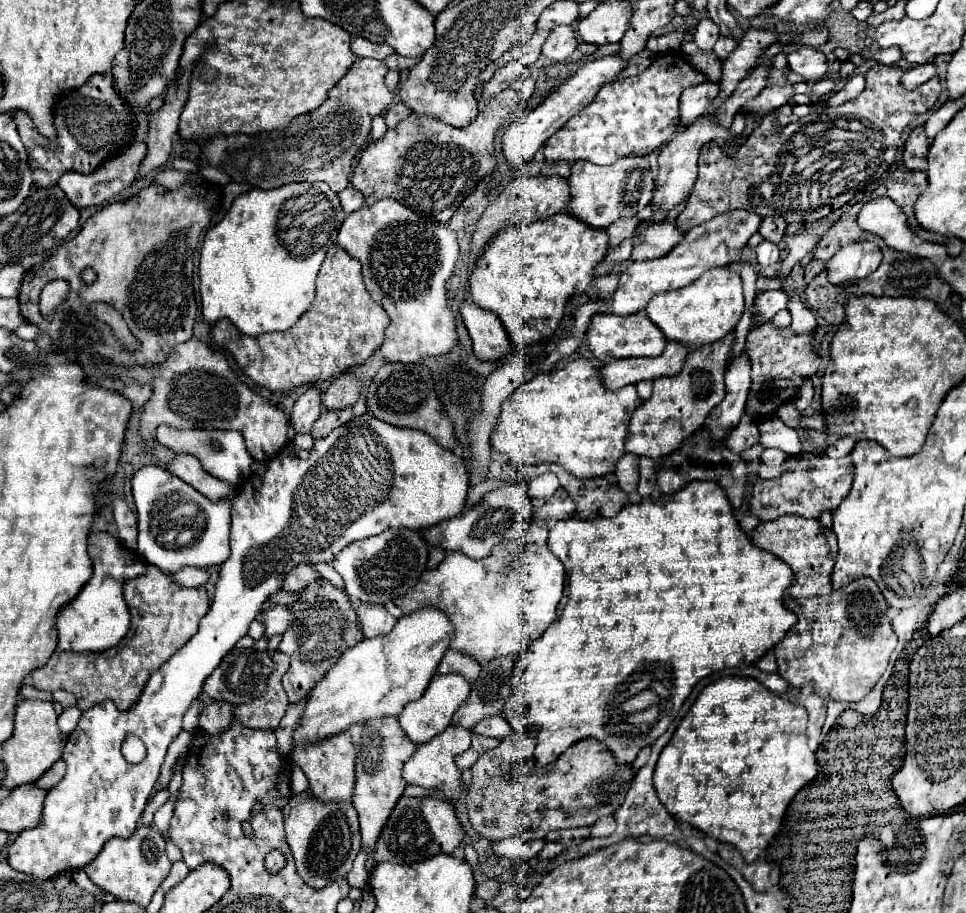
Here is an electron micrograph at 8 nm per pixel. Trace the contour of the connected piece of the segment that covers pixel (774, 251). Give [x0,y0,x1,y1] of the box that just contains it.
[757,240,779,266]

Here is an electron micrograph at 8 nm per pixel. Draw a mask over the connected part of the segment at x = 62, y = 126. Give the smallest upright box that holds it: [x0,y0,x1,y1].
[11,74,131,186]

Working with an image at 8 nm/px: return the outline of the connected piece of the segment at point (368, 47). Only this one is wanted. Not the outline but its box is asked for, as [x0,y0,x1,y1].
[351,38,393,60]

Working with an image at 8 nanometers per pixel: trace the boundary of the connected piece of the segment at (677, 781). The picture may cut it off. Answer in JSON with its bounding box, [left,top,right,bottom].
[653,676,821,862]

